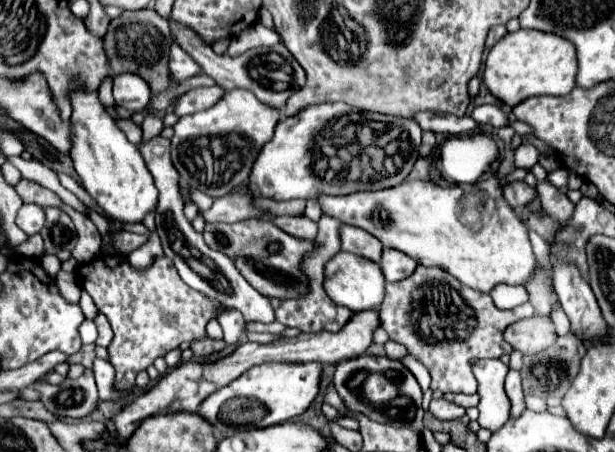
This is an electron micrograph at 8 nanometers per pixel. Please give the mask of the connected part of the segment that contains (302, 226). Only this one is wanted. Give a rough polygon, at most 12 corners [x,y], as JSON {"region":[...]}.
{"region":[[281,215],[273,223],[295,239],[313,241],[317,223],[305,215]]}

